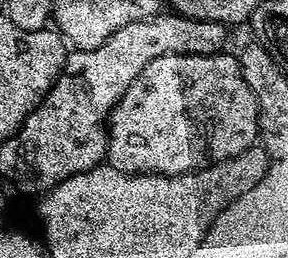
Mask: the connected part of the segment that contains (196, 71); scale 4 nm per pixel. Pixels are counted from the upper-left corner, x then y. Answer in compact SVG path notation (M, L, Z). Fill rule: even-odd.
M229 54L155 57L155 61L151 61L147 65L147 69L143 69L143 73L139 73L139 77L135 77L135 81L131 81L131 89L127 89L127 93L123 93L123 97L113 106L113 111L109 115L107 124L109 132L108 166L119 169L124 175L186 175L192 171L201 171L205 167L213 167L216 163L226 163L228 159L236 159L238 155L254 146L259 139L255 93L251 93L247 81L243 81L240 58L236 54Z

